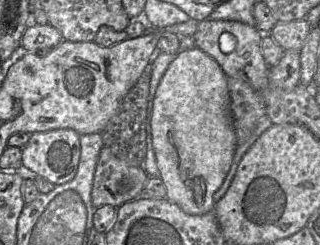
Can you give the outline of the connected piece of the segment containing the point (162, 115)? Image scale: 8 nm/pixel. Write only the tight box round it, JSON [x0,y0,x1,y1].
[151,47,237,215]

